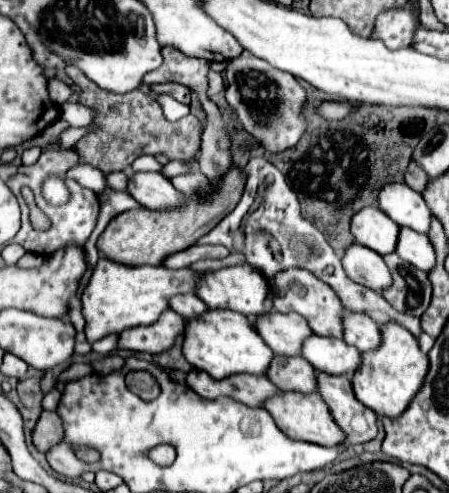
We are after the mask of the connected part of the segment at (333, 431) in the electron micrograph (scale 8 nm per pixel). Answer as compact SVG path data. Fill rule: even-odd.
M283 393L283 395L277 395L275 399L269 399L263 407L271 413L277 427L295 441L309 441L309 443L317 443L323 447L337 447L337 445L345 443L343 429L335 423L335 419L331 419L331 411L329 411L327 403L323 403L319 393L315 393L315 395Z

